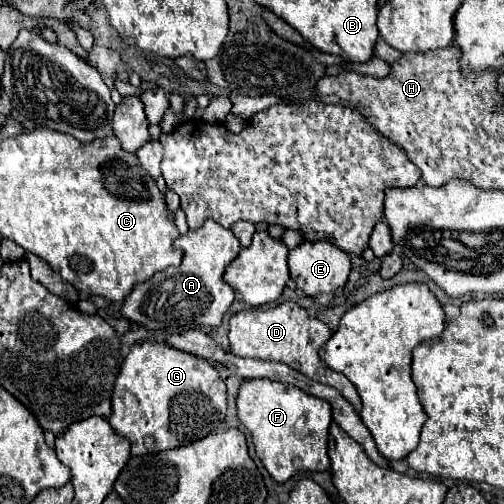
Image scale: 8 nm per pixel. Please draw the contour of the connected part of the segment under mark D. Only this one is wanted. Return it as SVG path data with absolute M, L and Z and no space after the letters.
M283 302L283 304L279 304L275 308L267 308L267 310L261 310L261 308L243 310L235 316L231 316L229 324L231 324L229 342L231 342L231 352L235 352L235 356L283 362L315 382L335 386L337 392L343 398L347 398L349 404L353 404L355 412L361 408L357 388L343 374L337 374L335 370L327 368L319 358L319 348L331 338L333 332L319 318L307 316L307 312L299 304Z

